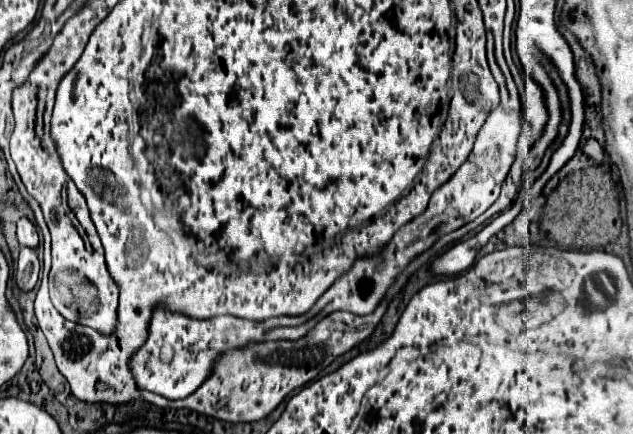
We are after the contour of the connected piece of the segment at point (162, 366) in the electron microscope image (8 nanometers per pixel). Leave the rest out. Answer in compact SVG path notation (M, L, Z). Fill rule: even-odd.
M156 305L150 317L148 339L130 357L128 367L138 389L162 395L166 399L184 399L204 383L204 377L208 377L216 355L226 349L244 347L250 339L254 339L254 335L260 337L260 323L250 319L220 315L198 321L184 313L170 311L164 305Z

